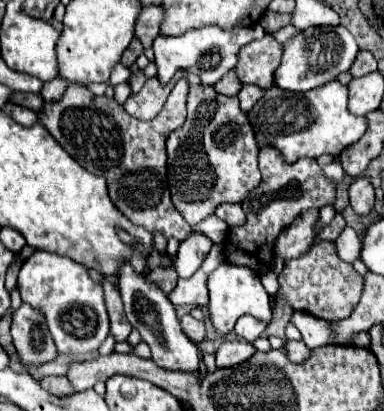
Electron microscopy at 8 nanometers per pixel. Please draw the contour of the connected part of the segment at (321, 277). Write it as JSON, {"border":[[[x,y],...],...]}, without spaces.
{"border":[[[320,241],[310,247],[298,259],[290,259],[280,273],[280,291],[276,299],[286,299],[296,311],[316,311],[314,317],[326,321],[340,321],[346,319],[352,309],[358,305],[360,295],[364,291],[364,279],[360,273],[354,271],[350,263],[344,263],[336,255],[336,245],[330,241]]]}

